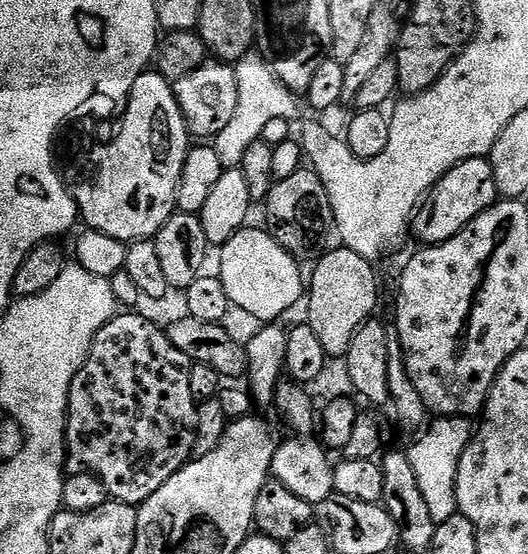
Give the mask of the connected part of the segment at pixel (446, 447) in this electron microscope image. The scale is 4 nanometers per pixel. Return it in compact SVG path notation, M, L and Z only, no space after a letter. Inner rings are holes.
M439 417L434 420L414 440L407 456L409 465L413 465L413 473L417 476L417 489L421 489L421 497L425 497L425 505L433 516L436 525L449 521L449 517L457 514L459 506L455 496L457 485L457 469L465 449L473 434L473 423L467 417ZM420 438L420 439L419 439ZM419 439L419 440L418 440Z

